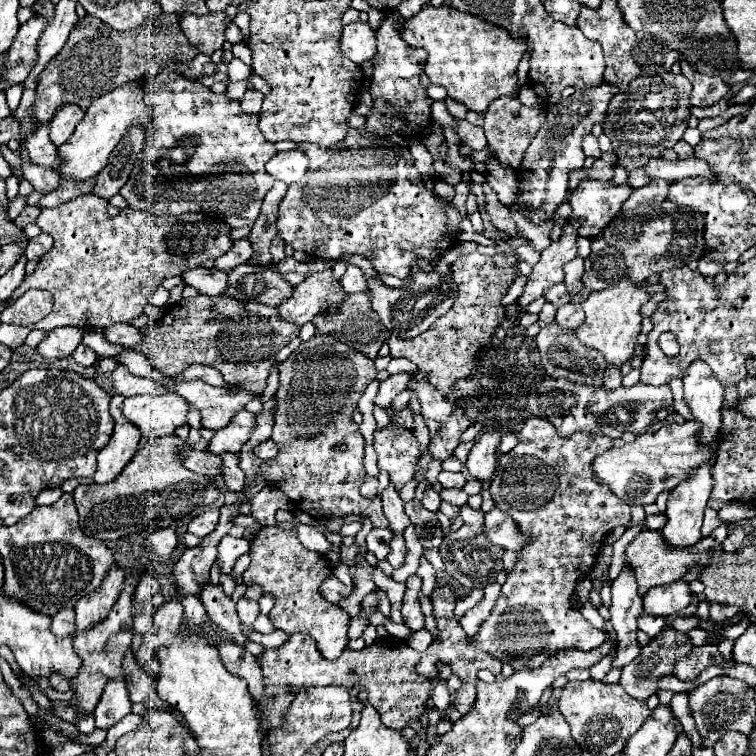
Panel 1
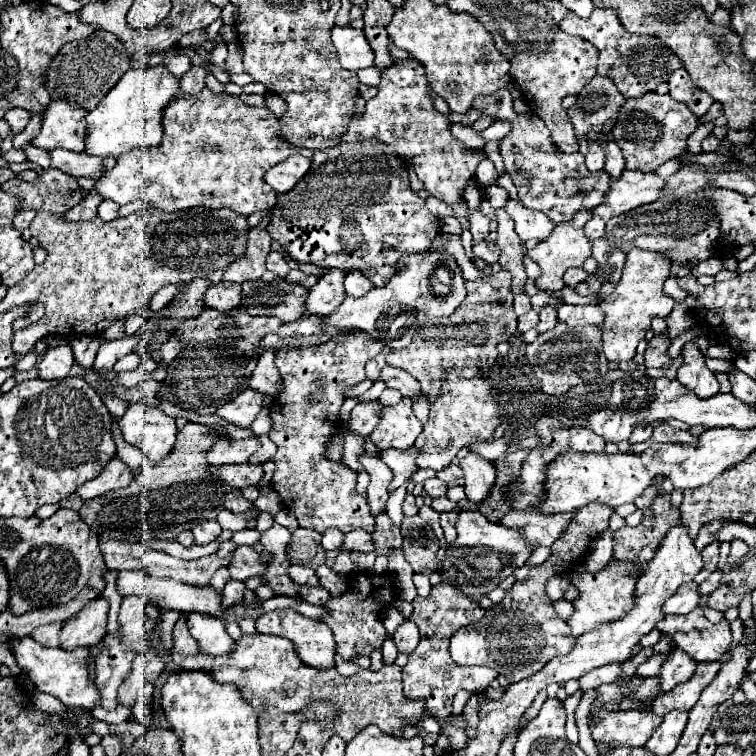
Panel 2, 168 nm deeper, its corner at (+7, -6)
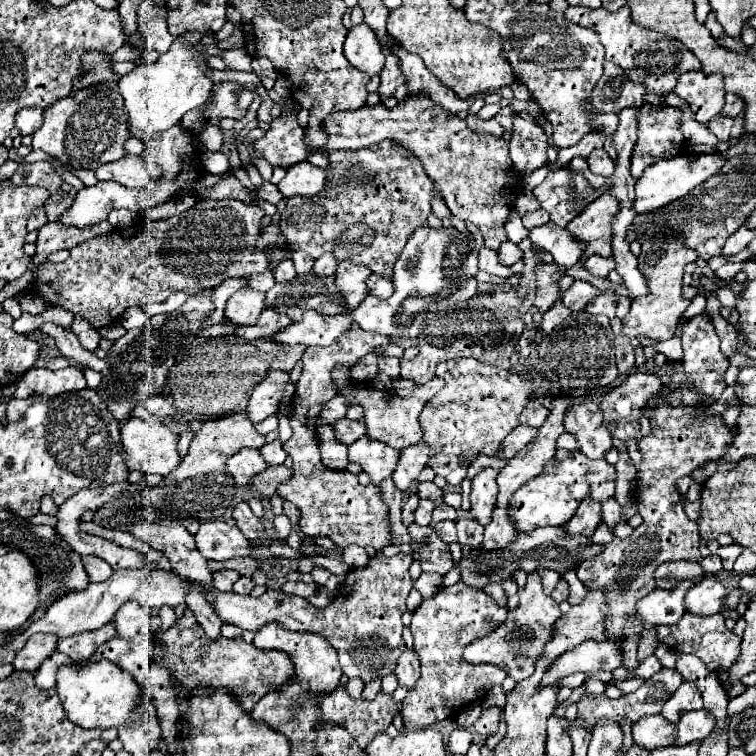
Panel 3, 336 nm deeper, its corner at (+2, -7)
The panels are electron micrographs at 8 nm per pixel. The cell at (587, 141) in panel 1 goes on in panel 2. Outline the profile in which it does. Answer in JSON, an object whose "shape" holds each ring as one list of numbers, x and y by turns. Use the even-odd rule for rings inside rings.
{"shape":[[598,141,590,143,590,149,586,153,586,167,590,171,602,171,604,163,606,163,606,153,604,153,602,145]]}

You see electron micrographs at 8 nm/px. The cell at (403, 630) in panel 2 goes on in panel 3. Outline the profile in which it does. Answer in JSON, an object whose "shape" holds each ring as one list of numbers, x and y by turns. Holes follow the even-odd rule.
{"shape":[[405,650,405,654,401,654,395,676,399,680,399,686,405,686,407,690,411,690,417,682,419,676,419,660,415,650]]}

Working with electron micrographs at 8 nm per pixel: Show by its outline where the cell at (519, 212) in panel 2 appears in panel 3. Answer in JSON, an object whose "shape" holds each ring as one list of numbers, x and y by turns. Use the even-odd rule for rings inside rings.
{"shape":[[553,222,533,228,529,232,529,240,545,248,553,256,555,264,563,268,575,266,585,252,585,244,581,244,581,240,573,238,565,228,553,226]]}

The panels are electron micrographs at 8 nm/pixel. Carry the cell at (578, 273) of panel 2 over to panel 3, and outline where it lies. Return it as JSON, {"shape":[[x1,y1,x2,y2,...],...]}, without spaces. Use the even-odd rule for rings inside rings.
{"shape":[[589,256,587,260,585,260,585,266,587,266,587,270,591,272,591,274,595,274,595,276,607,276,611,270,615,270,615,260,609,256,609,258,603,258,603,256]]}

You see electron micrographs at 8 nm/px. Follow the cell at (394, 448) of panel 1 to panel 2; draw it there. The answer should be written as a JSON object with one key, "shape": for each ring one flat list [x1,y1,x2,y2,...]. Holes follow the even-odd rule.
{"shape":[[408,447,408,449,386,449,380,451,380,459,384,461,384,465,390,467,390,471,394,473,394,479,390,483,390,491,398,489,418,467,416,467,416,447]]}

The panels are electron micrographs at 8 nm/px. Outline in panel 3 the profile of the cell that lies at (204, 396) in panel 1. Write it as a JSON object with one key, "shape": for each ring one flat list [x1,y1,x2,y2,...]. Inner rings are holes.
{"shape":[[269,372,267,378,259,386,255,386,247,406,251,422,261,422,279,410,283,388,287,382,289,382,287,372]]}

